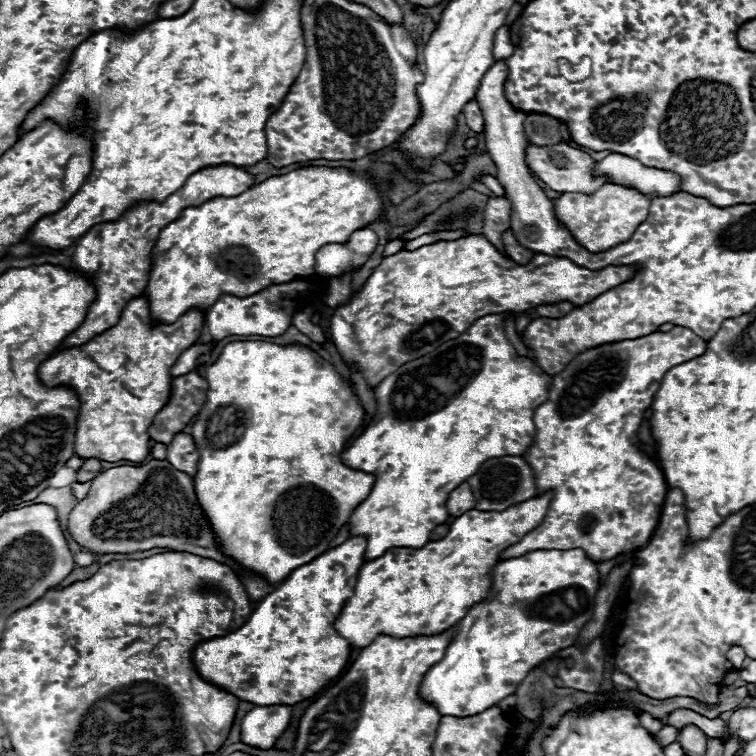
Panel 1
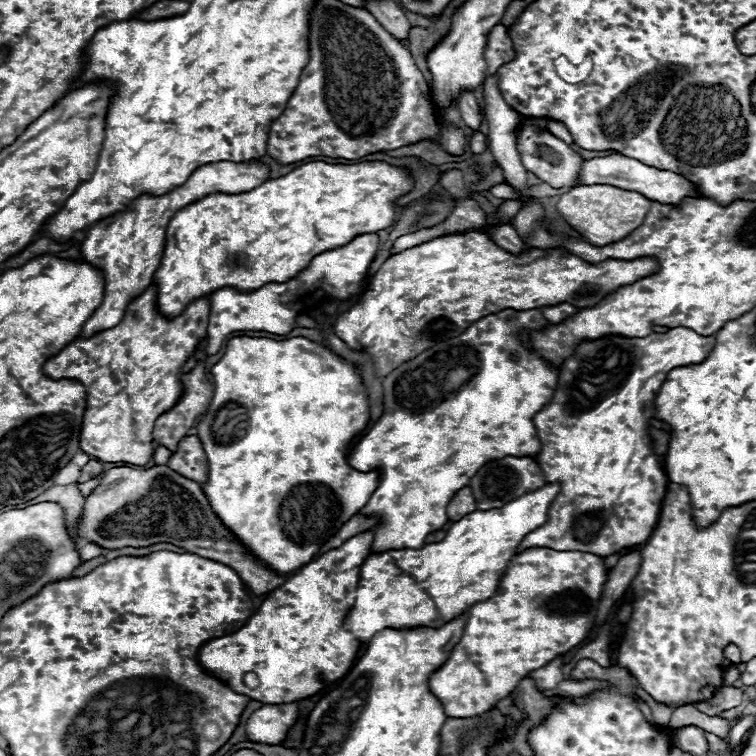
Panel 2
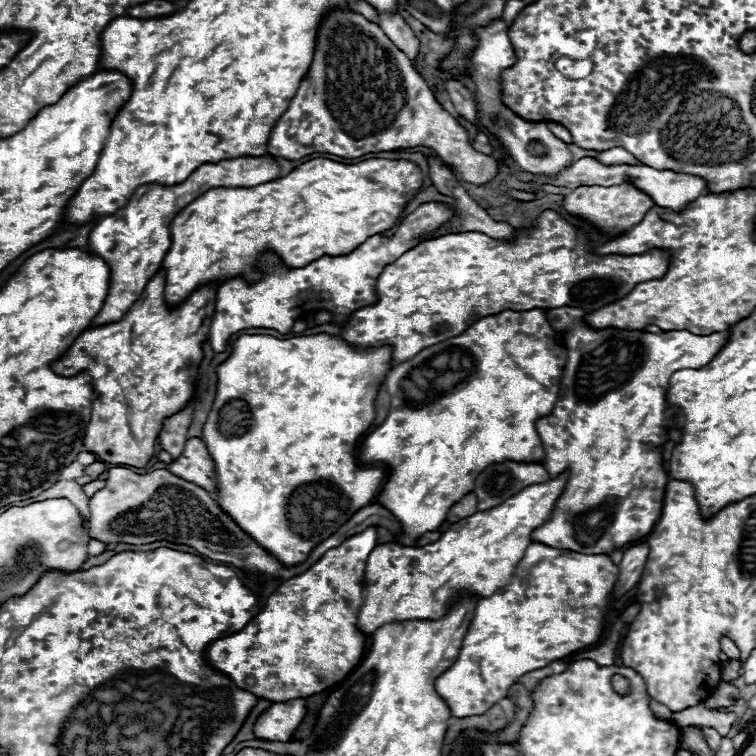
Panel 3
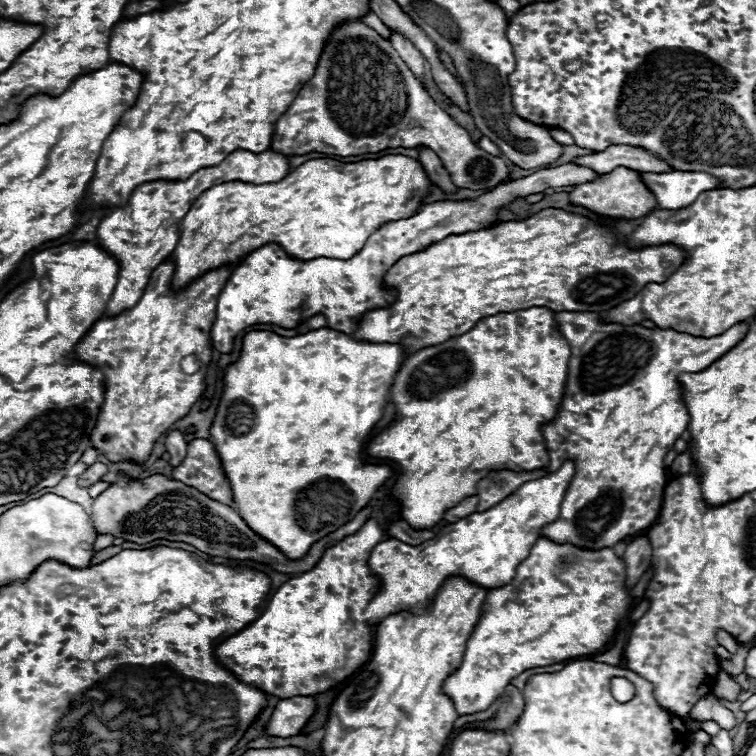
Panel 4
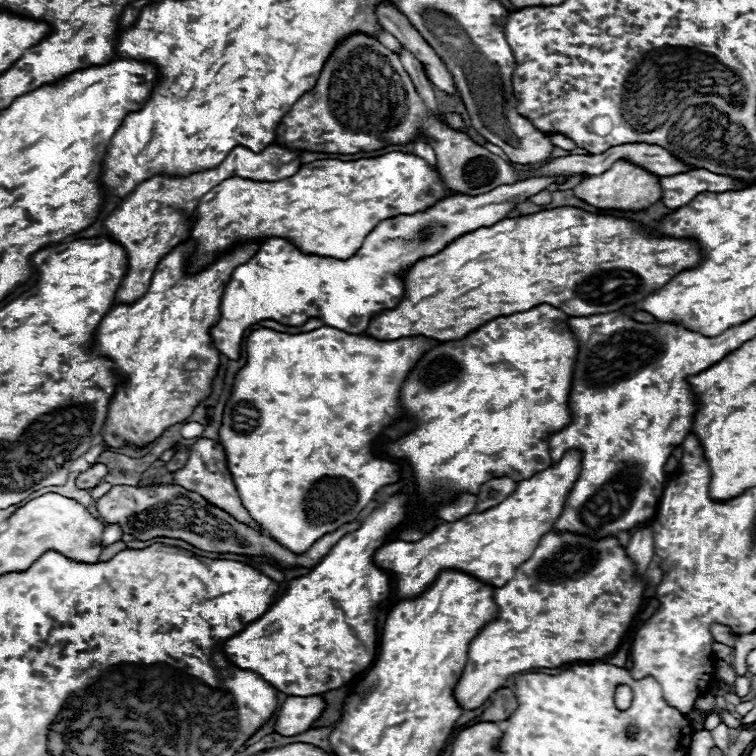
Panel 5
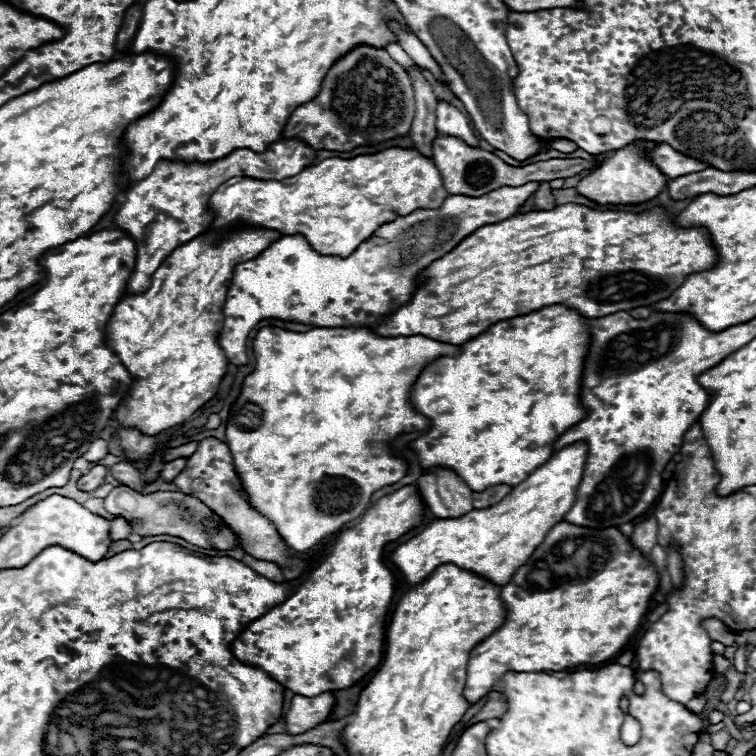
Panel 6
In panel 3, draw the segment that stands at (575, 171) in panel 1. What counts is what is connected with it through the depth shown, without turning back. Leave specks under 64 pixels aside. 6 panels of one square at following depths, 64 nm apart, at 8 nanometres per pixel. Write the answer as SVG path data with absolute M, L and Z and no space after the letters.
M494 20L488 28L478 28L476 36L480 38L480 44L474 52L474 72L472 72L472 82L476 86L476 102L480 108L480 120L488 130L500 138L516 158L518 166L526 172L532 172L536 176L558 176L564 168L570 168L574 164L572 152L568 150L568 144L556 138L544 122L530 122L520 118L518 114L510 112L502 104L502 88L500 88L500 72L504 68L510 68L516 58L514 58L514 48L508 38L508 26L504 20Z

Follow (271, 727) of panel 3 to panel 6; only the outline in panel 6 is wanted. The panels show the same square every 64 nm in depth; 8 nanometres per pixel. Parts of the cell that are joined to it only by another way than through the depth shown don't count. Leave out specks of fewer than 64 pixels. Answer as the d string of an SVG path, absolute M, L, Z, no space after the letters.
M324 692L320 696L294 696L284 712L284 726L286 734L302 734L320 722L324 722L334 706L334 696Z

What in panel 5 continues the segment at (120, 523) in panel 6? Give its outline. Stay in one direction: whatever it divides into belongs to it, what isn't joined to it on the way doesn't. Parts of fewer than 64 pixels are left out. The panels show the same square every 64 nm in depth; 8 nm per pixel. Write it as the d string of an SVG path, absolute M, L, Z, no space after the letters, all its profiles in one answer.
M110 526L110 528L106 528L104 534L102 534L102 546L110 546L110 544L118 542L120 538L122 538L120 526Z

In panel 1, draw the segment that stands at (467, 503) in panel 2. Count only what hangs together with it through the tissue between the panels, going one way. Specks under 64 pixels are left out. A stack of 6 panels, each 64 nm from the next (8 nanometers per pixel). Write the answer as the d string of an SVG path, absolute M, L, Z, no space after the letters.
M462 482L458 488L454 488L448 496L448 512L450 516L462 516L464 512L474 508L474 496L468 482Z

